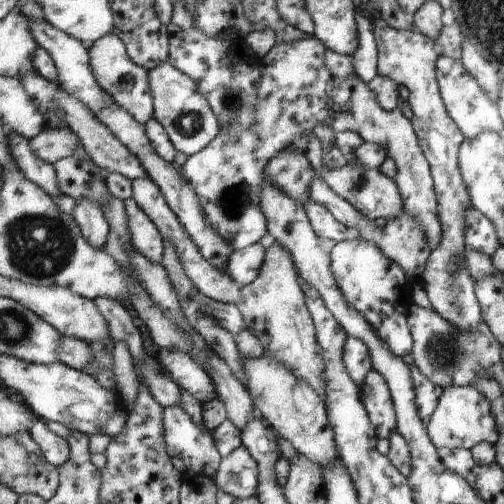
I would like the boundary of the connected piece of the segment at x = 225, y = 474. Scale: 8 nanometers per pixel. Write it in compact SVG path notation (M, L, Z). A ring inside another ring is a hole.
M244 445L221 457L212 480L217 487L235 499L254 496L258 486L257 462Z

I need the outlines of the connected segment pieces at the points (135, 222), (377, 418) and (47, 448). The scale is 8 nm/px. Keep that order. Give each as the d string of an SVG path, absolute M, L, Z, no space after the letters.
M132 197L124 200L124 204L132 232L132 248L153 263L161 264L164 240L156 225Z
M373 368L369 370L361 386L363 406L378 438L389 438L396 431L396 413L392 397L384 377Z
M34 419L29 426L29 433L34 442L40 447L44 458L58 468L69 457L69 444L66 439L48 429L44 419Z

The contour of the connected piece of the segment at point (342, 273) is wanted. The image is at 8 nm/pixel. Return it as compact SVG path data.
M362 238L338 241L329 255L330 270L345 301L368 321L368 324L375 329L375 333L387 344L390 352L402 358L408 365L413 380L418 416L422 419L422 424L427 426L439 398L436 397L437 388L433 382L430 382L413 364L414 359L411 355L413 340L407 321L408 311L413 303L410 294L411 282L406 280L406 274L398 264L382 254L374 243Z

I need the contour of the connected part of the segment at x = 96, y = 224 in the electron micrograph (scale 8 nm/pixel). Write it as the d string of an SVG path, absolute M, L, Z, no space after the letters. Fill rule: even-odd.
M86 199L76 201L76 208L72 212L81 234L92 246L104 250L107 236L110 234L109 224L99 206Z

